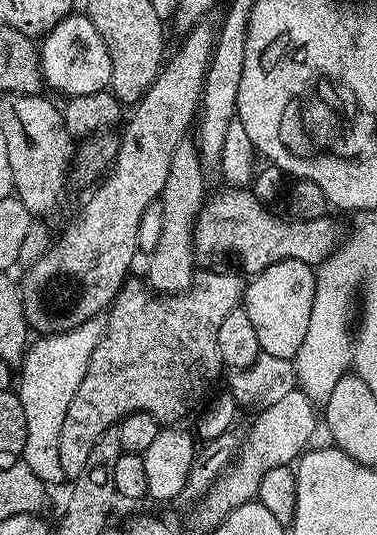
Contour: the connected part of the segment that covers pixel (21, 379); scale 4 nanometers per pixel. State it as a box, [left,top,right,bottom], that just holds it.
[17,318,104,488]

